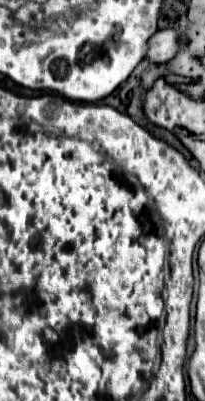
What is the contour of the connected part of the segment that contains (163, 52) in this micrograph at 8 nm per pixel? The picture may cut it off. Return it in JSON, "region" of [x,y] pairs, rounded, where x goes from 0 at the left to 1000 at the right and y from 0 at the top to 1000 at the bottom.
{"region":[[[824,70],[815,75],[776,75],[717,105],[707,150],[756,155],[756,160],[805,160],[805,155],[824,155],[854,140],[863,125],[873,125],[863,80],[824,75]]]}

